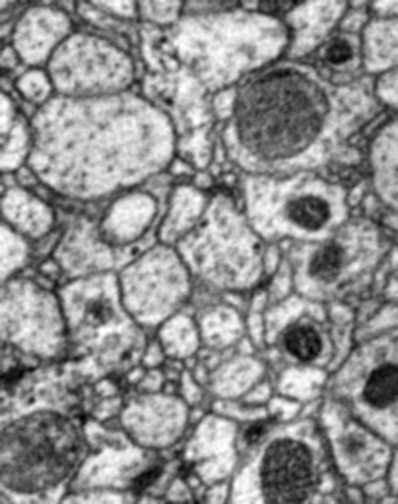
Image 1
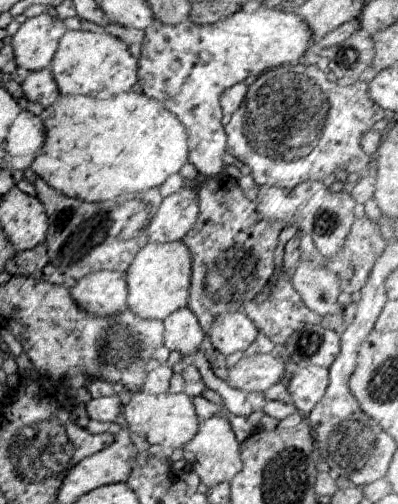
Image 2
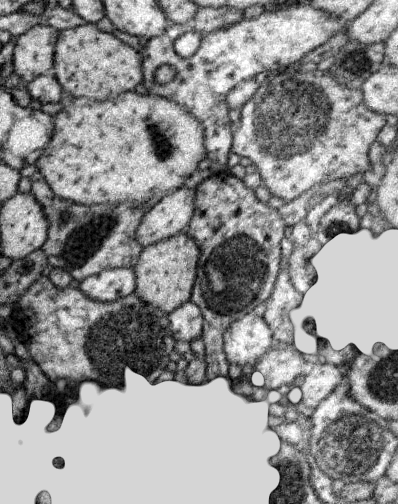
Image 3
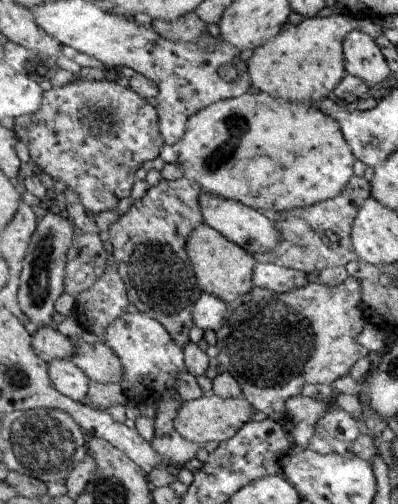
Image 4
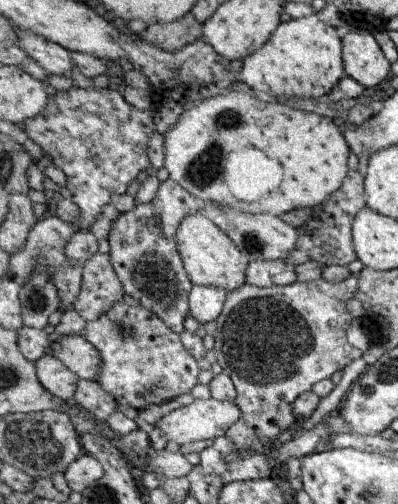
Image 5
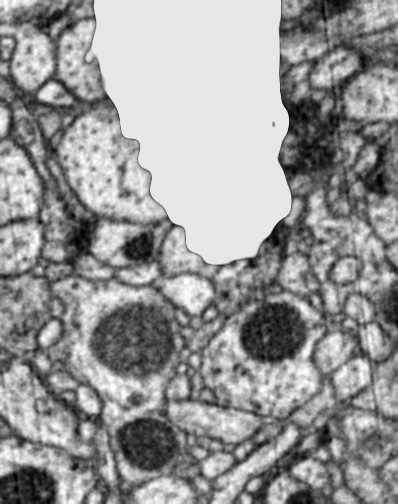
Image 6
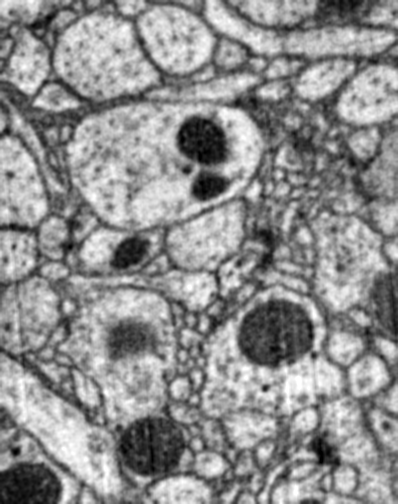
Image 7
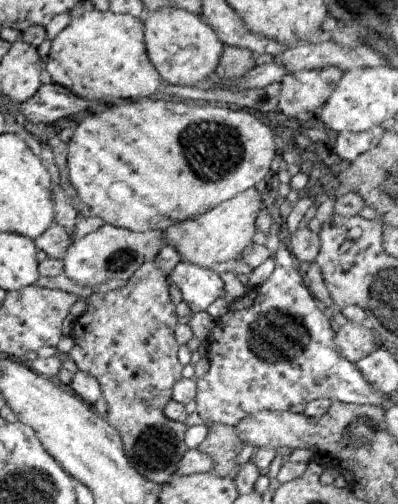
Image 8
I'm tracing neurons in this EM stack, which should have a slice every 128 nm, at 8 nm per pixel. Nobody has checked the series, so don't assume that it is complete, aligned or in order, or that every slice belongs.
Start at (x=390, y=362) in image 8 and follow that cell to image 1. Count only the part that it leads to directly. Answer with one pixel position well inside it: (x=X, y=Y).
(x=304, y=383)

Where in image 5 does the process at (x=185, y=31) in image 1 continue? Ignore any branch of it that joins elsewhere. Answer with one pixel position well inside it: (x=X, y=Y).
(x=179, y=79)

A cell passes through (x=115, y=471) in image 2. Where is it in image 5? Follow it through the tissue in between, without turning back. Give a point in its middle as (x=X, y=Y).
(x=351, y=489)

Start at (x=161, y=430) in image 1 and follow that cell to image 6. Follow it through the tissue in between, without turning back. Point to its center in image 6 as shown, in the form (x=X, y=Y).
(x=202, y=419)

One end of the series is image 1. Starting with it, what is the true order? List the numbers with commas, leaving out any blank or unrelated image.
1, 2, 3, 4, 5, 6, 7, 8

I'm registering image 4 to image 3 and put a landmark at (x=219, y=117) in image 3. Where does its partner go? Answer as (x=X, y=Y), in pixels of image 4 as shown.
(x=178, y=117)

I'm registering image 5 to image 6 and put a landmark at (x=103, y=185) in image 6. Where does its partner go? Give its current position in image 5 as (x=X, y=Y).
(x=294, y=185)

